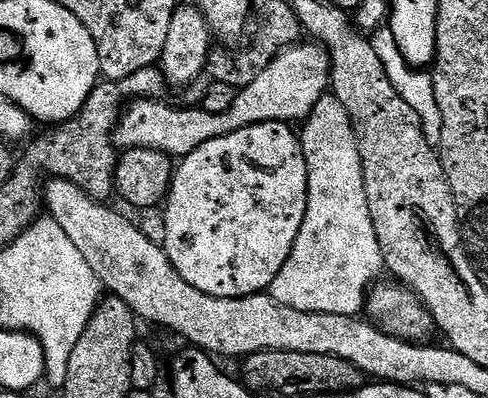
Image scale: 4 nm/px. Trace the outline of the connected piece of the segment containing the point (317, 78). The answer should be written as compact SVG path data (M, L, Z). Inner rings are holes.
M292 44L286 50L282 50L272 62L268 62L267 67L249 85L242 87L236 93L233 105L225 112L205 112L202 108L178 110L175 106L166 106L166 101L163 100L134 99L122 111L119 124L115 128L113 141L116 147L123 150L136 150L137 148L160 150L171 155L172 159L182 160L197 148L201 148L201 144L205 144L209 140L217 140L221 136L229 136L229 132L241 132L241 128L249 128L253 124L262 122L302 123L310 115L314 105L321 100L324 94L328 93L331 85L331 57L327 54L326 49L319 44L303 45Z

